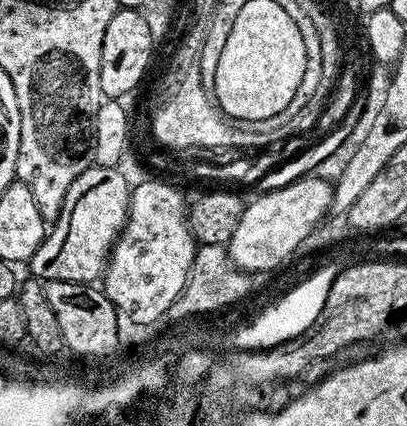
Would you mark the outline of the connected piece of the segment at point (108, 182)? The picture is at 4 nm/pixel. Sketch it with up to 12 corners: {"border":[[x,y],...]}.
{"border":[[117,167],[72,181],[30,258],[46,283],[93,284],[126,226]]}

